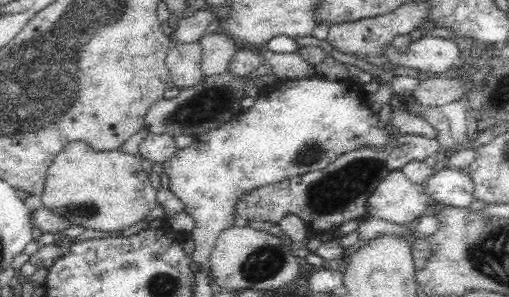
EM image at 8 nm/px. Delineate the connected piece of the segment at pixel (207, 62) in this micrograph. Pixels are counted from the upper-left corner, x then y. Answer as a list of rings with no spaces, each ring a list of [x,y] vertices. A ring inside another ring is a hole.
[[[216,33],[202,37],[201,49],[200,70],[205,77],[213,77],[226,71],[228,60],[238,48],[228,37]]]

